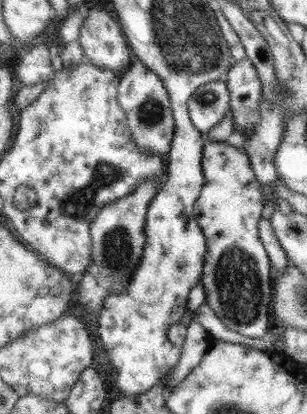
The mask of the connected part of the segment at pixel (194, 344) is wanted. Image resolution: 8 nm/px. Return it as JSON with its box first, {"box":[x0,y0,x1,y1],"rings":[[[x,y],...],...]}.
{"box":[166,319,214,387],"rings":[[[193,319],[187,328],[188,333],[186,333],[185,341],[181,346],[178,363],[173,367],[172,376],[166,379],[169,387],[184,381],[184,377],[202,361],[202,357],[208,351],[208,347],[214,342],[200,322]]]}

